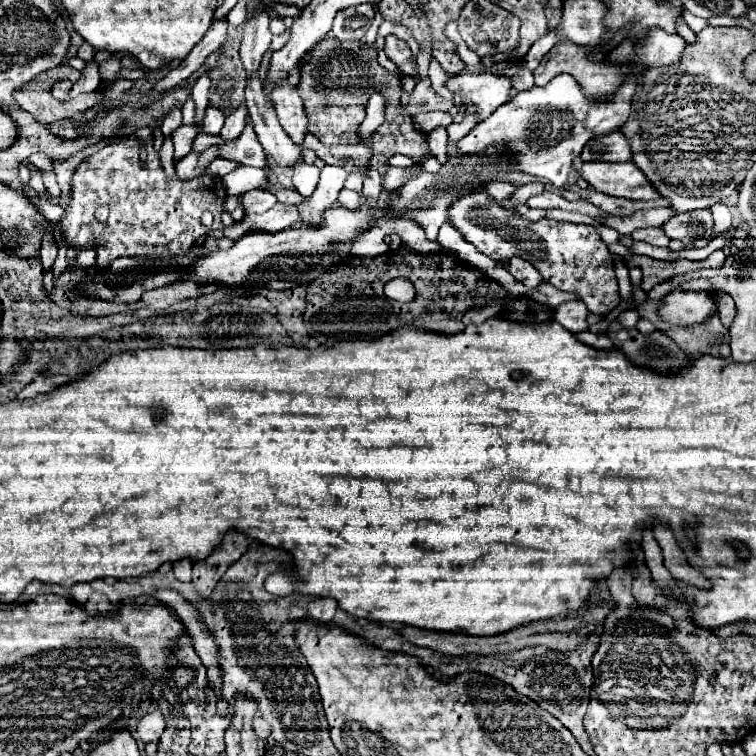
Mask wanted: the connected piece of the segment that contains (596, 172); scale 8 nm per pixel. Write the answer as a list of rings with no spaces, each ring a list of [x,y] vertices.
[[[633,161],[617,163],[617,165],[583,163],[579,173],[599,193],[605,193],[611,197],[625,197],[633,201],[661,199],[659,191],[645,177],[645,173],[641,173],[641,169],[633,165]]]

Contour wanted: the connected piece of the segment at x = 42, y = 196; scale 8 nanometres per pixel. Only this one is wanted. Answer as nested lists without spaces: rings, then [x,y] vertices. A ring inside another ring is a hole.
[[[43,191],[43,193],[37,193],[39,197],[39,203],[41,203],[41,211],[43,215],[49,219],[49,221],[55,221],[59,223],[61,217],[63,217],[63,207],[59,203],[53,203],[51,199],[55,199],[49,191]]]

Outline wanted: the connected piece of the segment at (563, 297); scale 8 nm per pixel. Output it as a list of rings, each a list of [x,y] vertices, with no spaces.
[[[541,283],[539,289],[535,289],[535,293],[529,295],[529,297],[535,299],[537,303],[543,303],[543,305],[551,307],[551,309],[559,307],[559,305],[565,303],[565,301],[575,299],[573,293],[561,293],[559,289],[553,289],[553,285],[549,285],[549,283]]]

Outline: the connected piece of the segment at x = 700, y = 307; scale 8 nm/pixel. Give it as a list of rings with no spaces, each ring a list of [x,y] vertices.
[[[669,291],[661,305],[661,317],[671,325],[693,325],[705,321],[707,315],[715,313],[713,295],[707,291]]]

